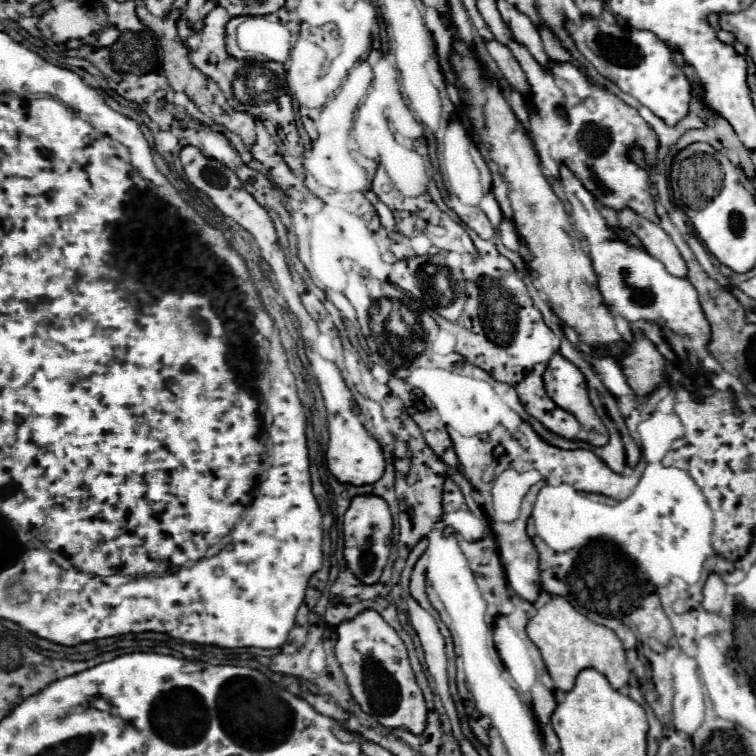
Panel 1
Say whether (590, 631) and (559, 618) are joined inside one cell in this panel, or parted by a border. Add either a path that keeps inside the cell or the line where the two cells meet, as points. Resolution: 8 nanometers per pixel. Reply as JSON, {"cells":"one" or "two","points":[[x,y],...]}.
{"cells":"one","points":[[573,629]]}

